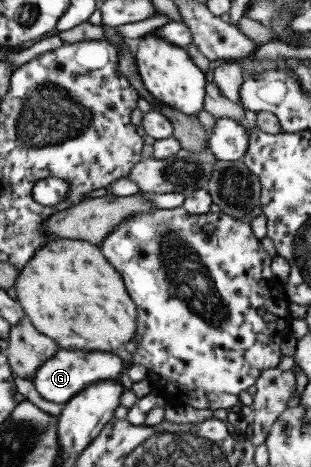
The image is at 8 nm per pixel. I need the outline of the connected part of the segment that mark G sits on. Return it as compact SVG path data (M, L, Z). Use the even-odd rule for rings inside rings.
M80 349L57 351L52 358L49 358L34 374L30 380L36 386L36 391L40 393L46 401L56 402L63 405L70 401L76 394L86 390L88 386L96 384L102 380L112 380L120 378L124 364L122 363L123 352L101 353L100 351L83 351Z

